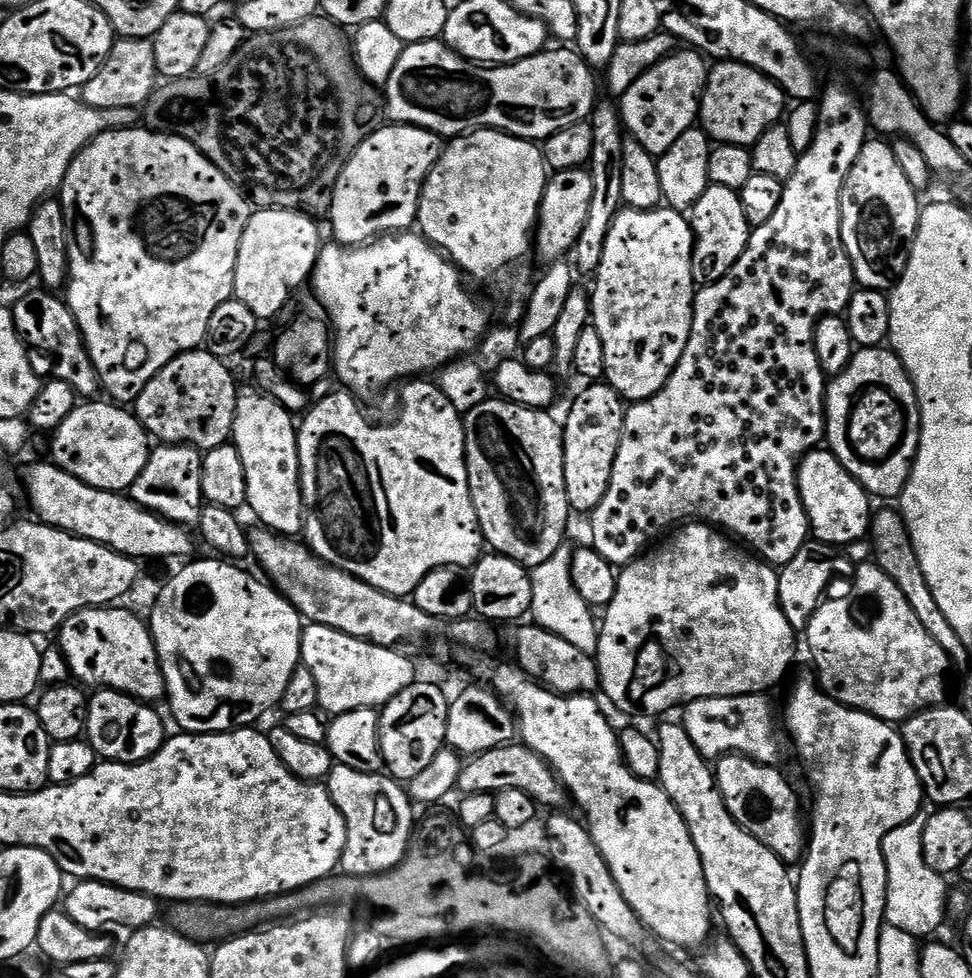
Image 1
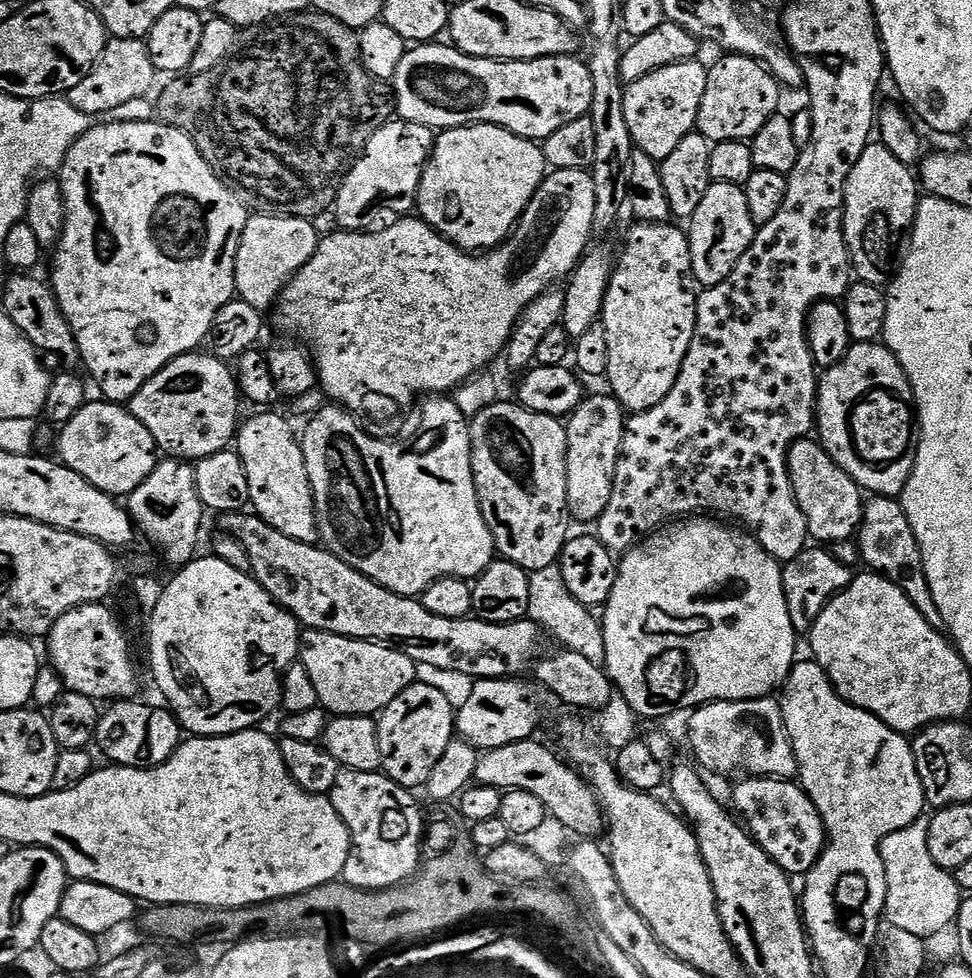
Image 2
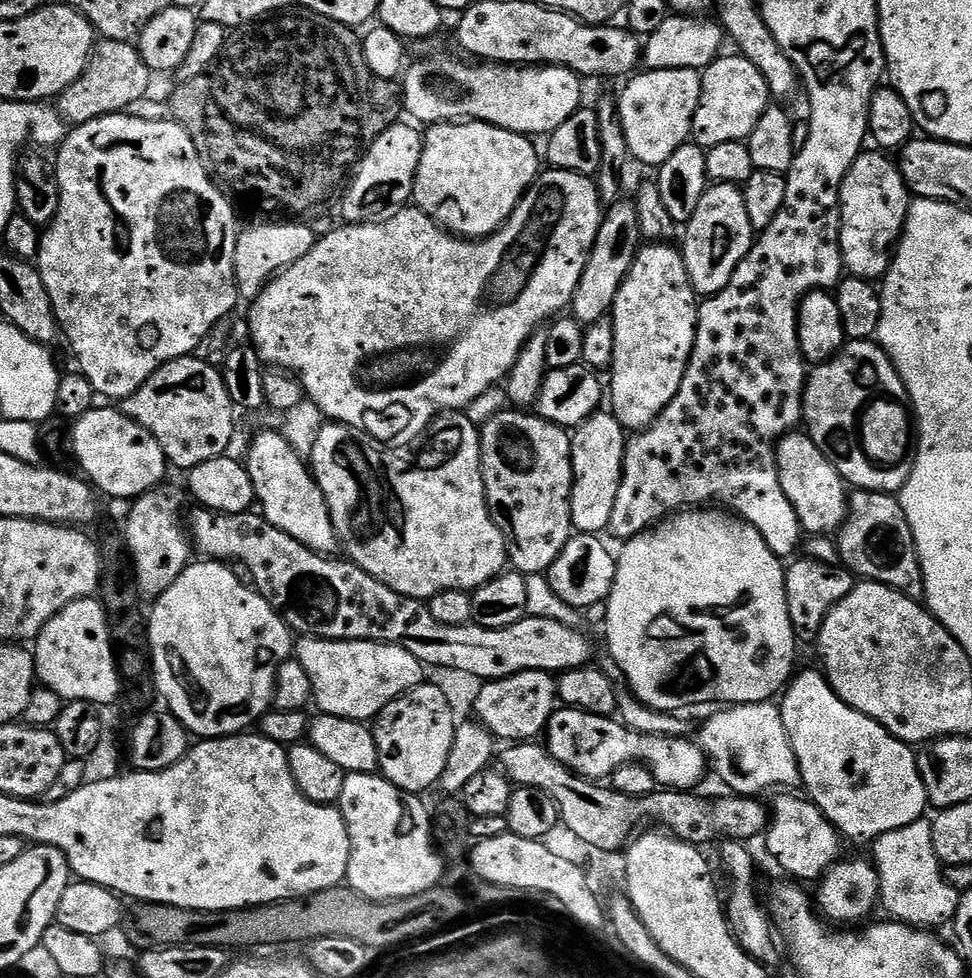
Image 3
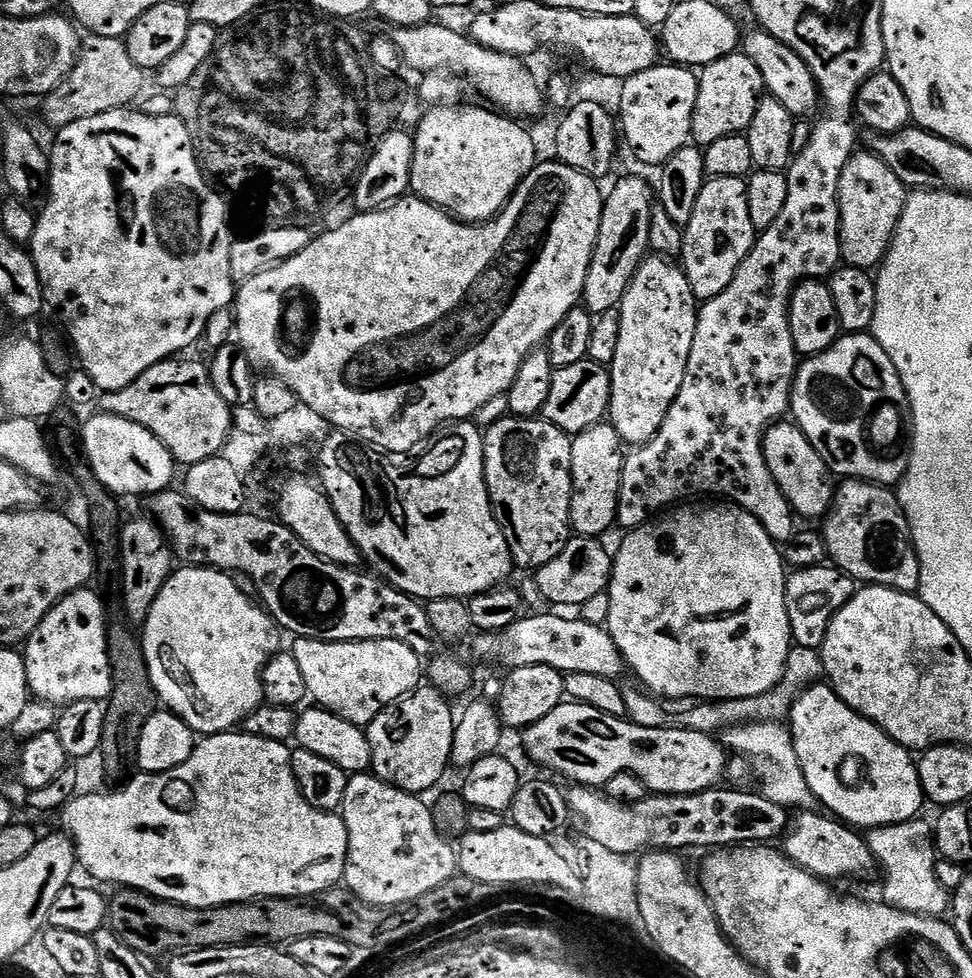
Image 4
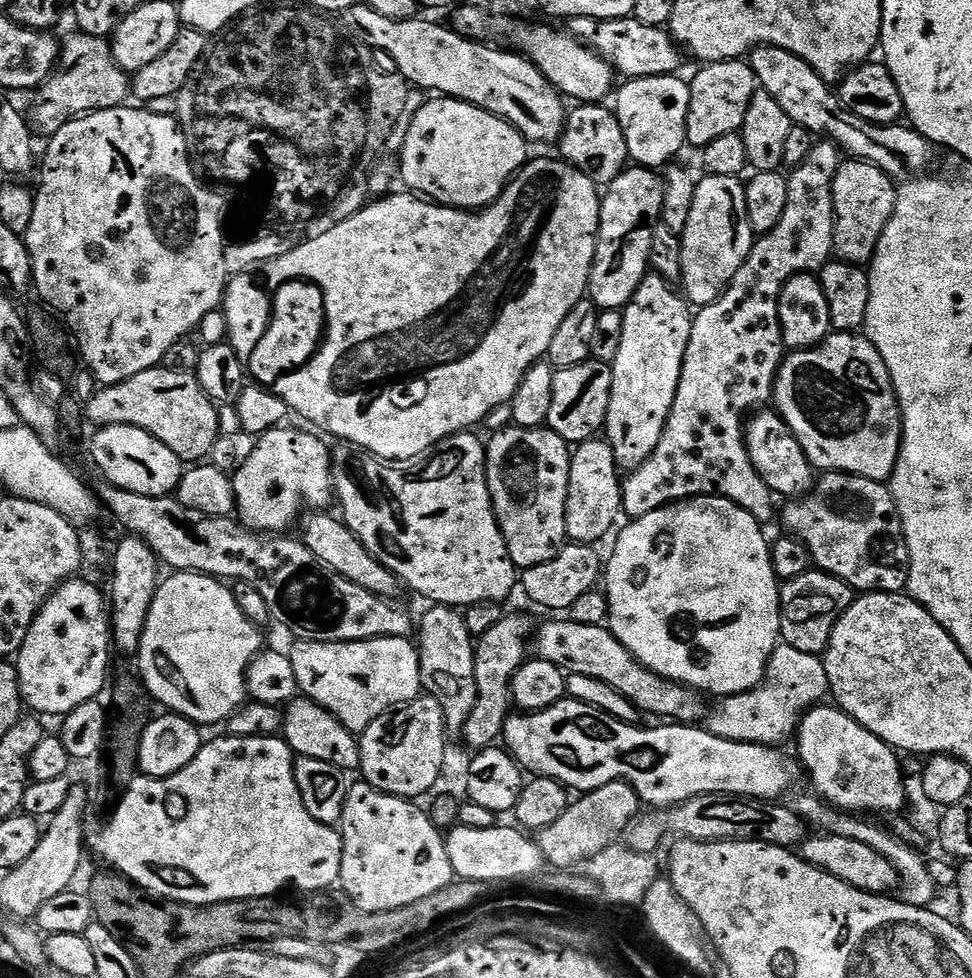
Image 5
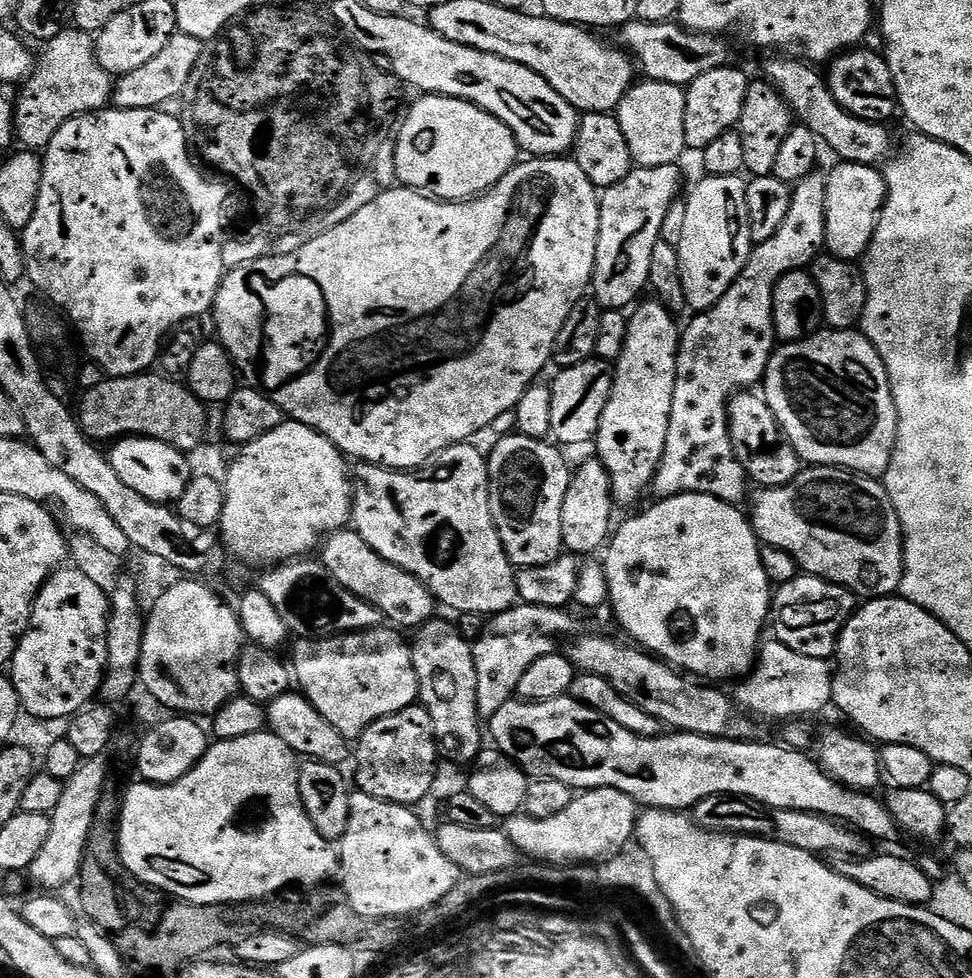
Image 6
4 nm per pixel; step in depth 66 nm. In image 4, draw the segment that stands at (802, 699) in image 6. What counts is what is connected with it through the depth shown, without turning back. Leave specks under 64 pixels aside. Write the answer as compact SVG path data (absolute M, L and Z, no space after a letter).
M795 645L788 652L783 676L766 694L756 695L754 698L719 700L700 702L693 705L690 710L684 711L679 727L692 729L698 733L715 735L724 732L733 726L747 724L749 722L776 722L785 721L792 710L793 703L800 693L813 686L823 677L823 664L820 660L819 651L808 647Z

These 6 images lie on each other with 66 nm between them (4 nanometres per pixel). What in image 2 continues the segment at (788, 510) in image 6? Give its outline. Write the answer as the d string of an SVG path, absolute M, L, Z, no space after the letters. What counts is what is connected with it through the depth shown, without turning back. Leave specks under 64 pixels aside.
M872 496L865 503L864 523L860 525L858 533L858 551L861 561L871 571L879 572L887 580L894 581L931 624L943 625L944 619L934 602L934 594L930 594L930 586L926 582L920 547L899 499Z

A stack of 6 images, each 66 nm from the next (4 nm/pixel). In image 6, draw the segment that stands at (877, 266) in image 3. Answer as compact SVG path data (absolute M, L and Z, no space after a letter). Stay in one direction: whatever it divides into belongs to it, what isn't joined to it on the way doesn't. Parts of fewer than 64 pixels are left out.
M847 162L837 165L833 172L827 173L824 247L827 255L856 262L868 255L868 247L880 221L880 211L888 201L888 187L884 181L884 173L879 167Z

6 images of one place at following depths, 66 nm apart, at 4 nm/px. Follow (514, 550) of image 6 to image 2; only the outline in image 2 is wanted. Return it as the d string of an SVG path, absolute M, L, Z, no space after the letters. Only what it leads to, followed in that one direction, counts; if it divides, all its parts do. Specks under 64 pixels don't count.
M497 402L486 406L470 420L472 439L472 473L482 518L496 543L497 553L531 574L555 565L564 545L570 539L568 495L566 494L566 462L568 430L557 417L523 408L519 402Z

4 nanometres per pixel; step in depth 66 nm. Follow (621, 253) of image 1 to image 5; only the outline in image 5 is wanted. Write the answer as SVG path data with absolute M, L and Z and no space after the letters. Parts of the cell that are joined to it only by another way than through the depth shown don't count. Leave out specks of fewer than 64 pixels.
M649 275L622 310L622 346L610 361L612 393L604 428L617 465L624 470L642 466L654 454L678 394L694 312L687 299L672 288L675 287L669 281Z

